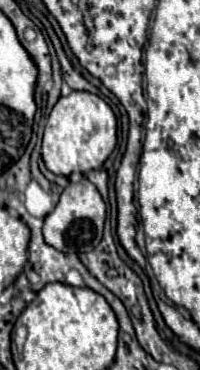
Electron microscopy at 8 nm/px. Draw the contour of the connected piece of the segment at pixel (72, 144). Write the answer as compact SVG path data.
M71 92L65 98L59 98L53 106L47 126L43 132L41 156L53 174L69 176L71 172L87 174L95 168L101 168L107 156L117 144L117 118L113 110L95 94L89 92Z

